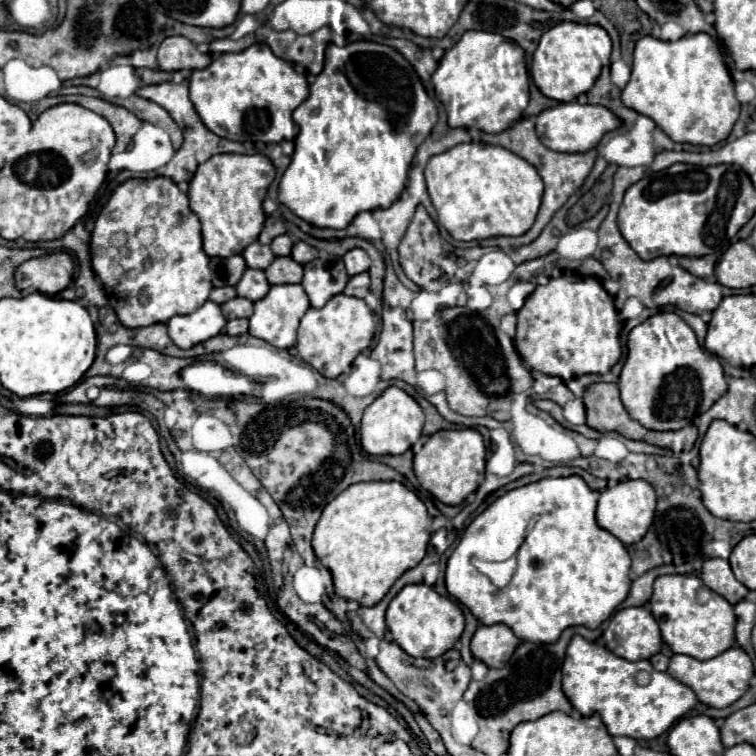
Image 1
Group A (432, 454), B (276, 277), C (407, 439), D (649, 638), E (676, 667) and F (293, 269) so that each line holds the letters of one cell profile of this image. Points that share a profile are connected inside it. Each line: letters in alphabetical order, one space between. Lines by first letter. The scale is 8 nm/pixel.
A
B F
C
D
E

